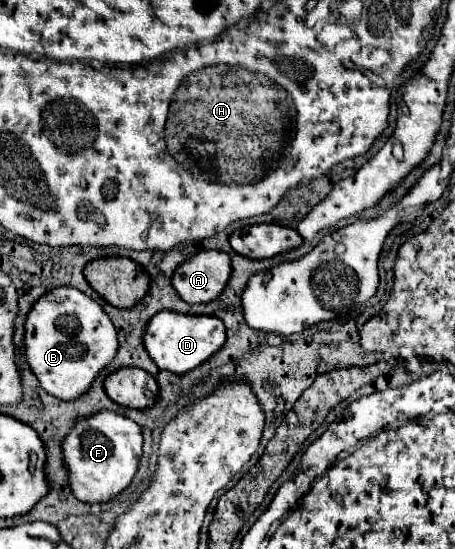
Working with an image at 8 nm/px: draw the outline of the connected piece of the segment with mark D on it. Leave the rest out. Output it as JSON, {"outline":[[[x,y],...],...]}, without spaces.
{"outline":[[[163,310],[155,314],[145,328],[143,346],[151,360],[161,368],[175,374],[185,374],[187,370],[203,364],[209,360],[225,342],[225,326],[221,320],[213,316],[193,316],[193,314],[181,314]]]}

